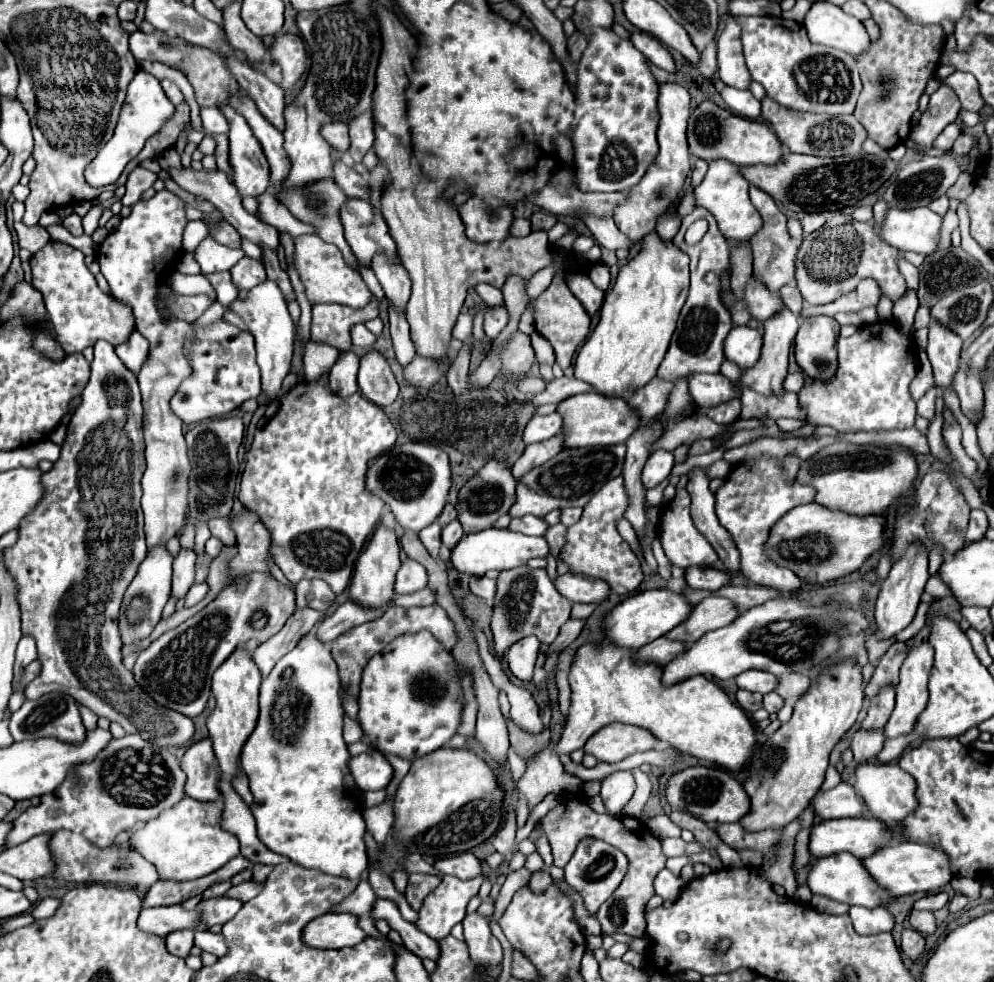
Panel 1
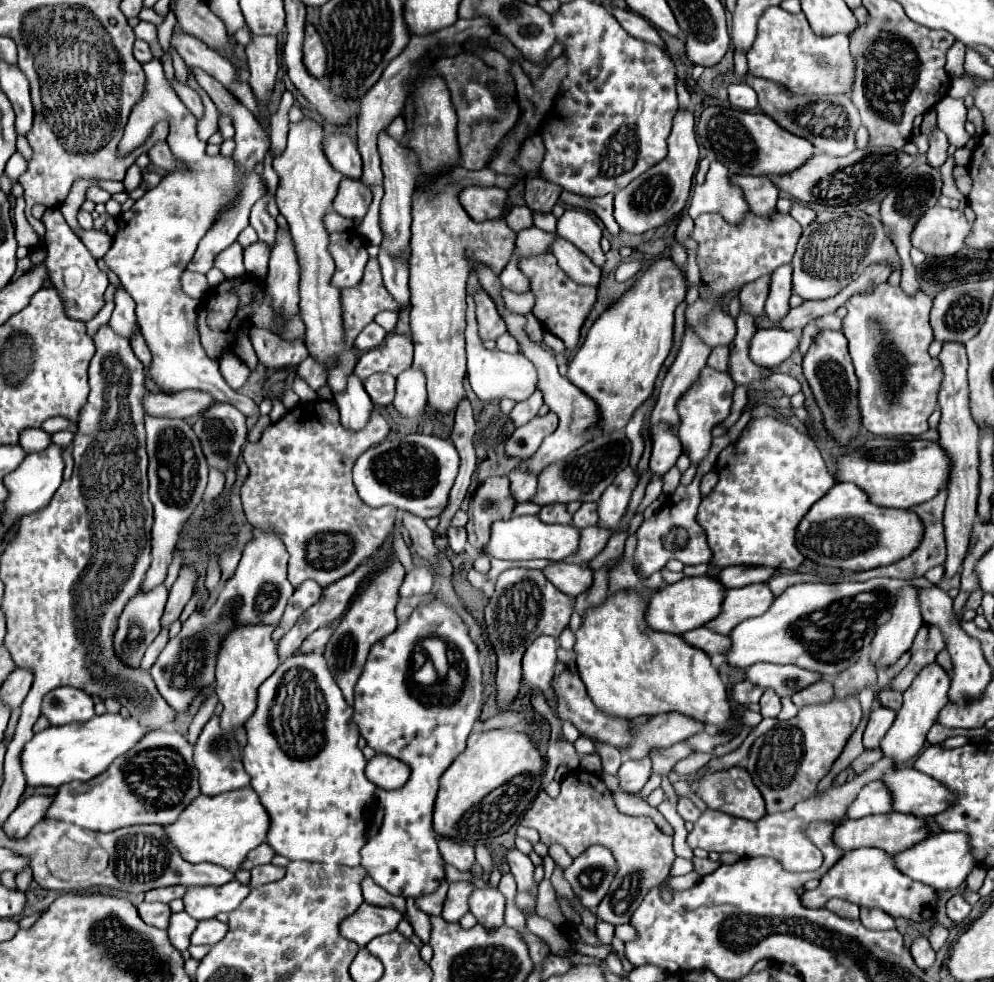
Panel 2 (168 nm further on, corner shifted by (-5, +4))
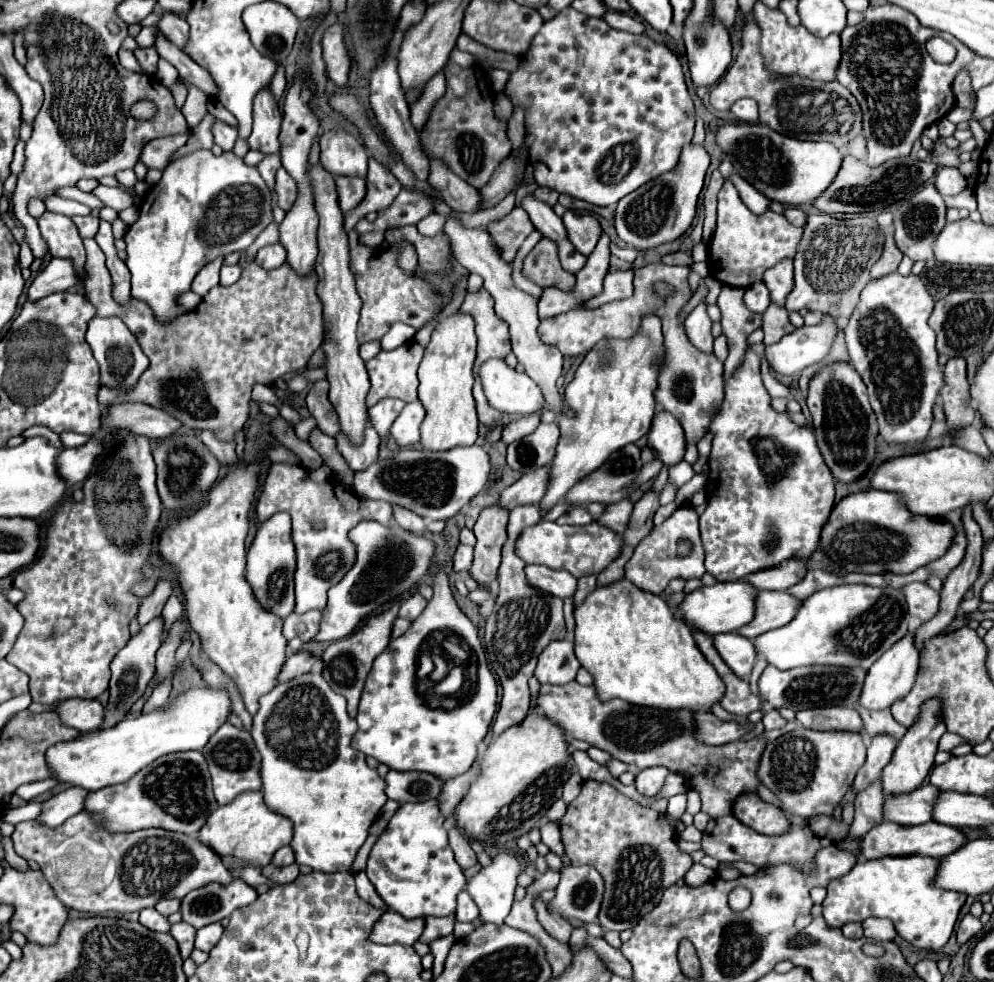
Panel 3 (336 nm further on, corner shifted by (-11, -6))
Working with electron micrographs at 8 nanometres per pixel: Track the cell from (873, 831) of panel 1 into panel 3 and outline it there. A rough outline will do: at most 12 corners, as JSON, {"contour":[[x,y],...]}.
{"contour":[[883,822],[861,840],[865,858],[949,856],[963,830]]}

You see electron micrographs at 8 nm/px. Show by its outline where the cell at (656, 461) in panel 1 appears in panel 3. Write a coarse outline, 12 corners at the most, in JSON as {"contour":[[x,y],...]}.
{"contour":[[659,410],[649,448],[673,466],[683,460],[685,434],[679,420]]}

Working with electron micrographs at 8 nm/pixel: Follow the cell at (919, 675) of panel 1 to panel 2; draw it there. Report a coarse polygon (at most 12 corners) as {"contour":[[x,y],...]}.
{"contour":[[935,662],[903,692],[881,740],[895,762],[921,752],[947,700],[949,678]]}

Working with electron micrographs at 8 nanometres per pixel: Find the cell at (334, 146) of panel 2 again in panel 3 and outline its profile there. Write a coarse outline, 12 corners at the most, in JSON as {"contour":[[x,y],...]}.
{"contour":[[345,130],[319,138],[321,166],[365,176],[369,154]]}

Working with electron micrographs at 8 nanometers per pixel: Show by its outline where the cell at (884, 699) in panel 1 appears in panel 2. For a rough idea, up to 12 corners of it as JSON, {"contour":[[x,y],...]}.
{"contour":[[875,706],[863,746],[877,748],[895,720],[893,708]]}

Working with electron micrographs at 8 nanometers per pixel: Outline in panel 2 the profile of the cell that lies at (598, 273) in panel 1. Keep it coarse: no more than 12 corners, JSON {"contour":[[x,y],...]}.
{"contour":[[565,210],[557,234],[577,246],[599,268],[599,224],[583,210]]}

